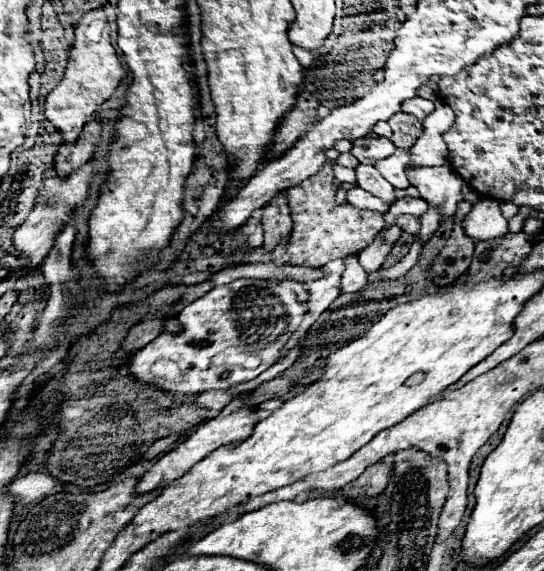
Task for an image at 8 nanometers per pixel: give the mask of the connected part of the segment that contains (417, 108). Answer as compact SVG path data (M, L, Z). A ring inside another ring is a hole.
M416 96L414 100L406 100L406 104L402 104L402 110L408 114L414 114L418 120L424 120L434 110L434 102Z

